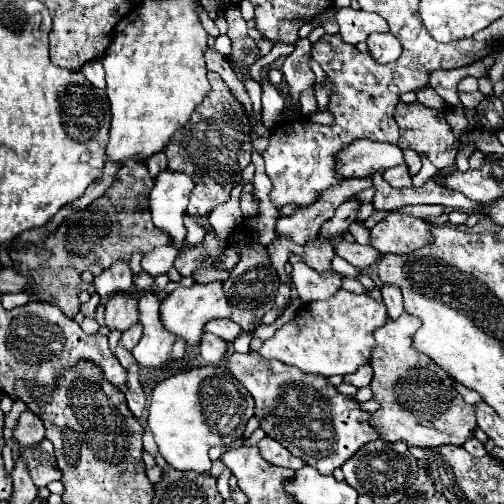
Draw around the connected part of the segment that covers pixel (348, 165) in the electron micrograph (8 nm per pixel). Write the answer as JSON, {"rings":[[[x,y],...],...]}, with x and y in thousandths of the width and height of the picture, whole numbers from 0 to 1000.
{"rings":[[[708,278],[669,317],[669,337],[685,353],[732,353],[744,341],[772,337],[804,325],[800,298],[788,286],[764,286],[744,278]]]}

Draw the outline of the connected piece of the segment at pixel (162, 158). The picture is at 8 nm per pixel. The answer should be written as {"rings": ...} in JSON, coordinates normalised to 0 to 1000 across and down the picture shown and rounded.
{"rings":[[[312,302],[312,310],[300,310],[292,321],[292,333],[296,333],[296,345],[308,353],[319,337],[331,333],[331,310],[323,302]]]}

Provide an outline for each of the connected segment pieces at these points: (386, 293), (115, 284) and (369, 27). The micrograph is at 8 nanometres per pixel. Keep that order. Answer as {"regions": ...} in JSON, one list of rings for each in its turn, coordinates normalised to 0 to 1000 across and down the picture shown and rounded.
{"regions":[[[[756,567],[756,583],[760,583],[760,599],[768,607],[772,631],[792,631],[792,623],[800,619],[796,575],[792,571],[780,571],[780,567]]],[[[228,520],[220,532],[204,536],[196,548],[188,548],[185,563],[188,563],[188,575],[200,591],[256,579],[264,571],[264,548],[260,548],[256,524]]],[[[673,16],[665,24],[665,40],[673,48],[673,71],[688,87],[724,83],[736,63],[772,63],[768,44],[752,28],[700,20],[700,16]]]]}

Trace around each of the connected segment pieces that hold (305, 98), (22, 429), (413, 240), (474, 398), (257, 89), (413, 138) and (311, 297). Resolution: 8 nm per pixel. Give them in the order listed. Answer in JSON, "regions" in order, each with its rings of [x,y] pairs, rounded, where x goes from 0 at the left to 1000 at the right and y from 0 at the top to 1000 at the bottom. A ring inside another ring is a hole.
{"regions":[[[[609,175],[605,183],[597,183],[597,226],[613,232],[629,222],[629,202],[625,202],[625,187],[621,175]]],[[[46,817],[46,821],[38,825],[38,845],[30,849],[26,865],[30,865],[30,873],[38,877],[42,893],[46,893],[50,885],[62,885],[62,881],[81,877],[81,873],[89,869],[85,833],[81,833],[73,821],[65,821],[65,817]]],[[[772,421],[756,440],[740,448],[732,484],[756,504],[812,504],[859,480],[855,452],[859,444],[823,433],[819,425]]],[[[909,758],[903,760],[905,774],[919,786],[925,800],[942,804],[950,798],[958,798],[956,788],[942,776],[923,770]]],[[[490,159],[486,175],[490,175],[490,187],[502,202],[502,230],[510,238],[518,238],[518,167],[506,163],[506,159]]],[[[831,202],[823,206],[788,206],[788,246],[796,254],[796,294],[819,294],[827,302],[847,306],[847,313],[859,321],[863,333],[887,333],[887,329],[903,329],[903,270],[895,250],[883,238],[883,222],[879,218],[863,218],[863,214],[847,214]]],[[[605,520],[581,524],[581,567],[593,579],[593,591],[601,599],[625,599],[625,595],[645,595],[661,587],[677,571],[677,548],[657,540],[657,544],[633,544],[621,532],[613,532]]]]}

